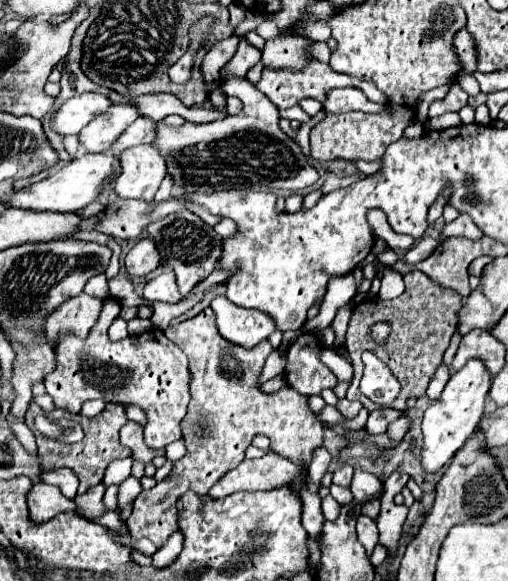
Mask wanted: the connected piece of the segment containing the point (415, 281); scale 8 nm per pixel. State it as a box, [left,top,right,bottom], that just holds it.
[347,271,461,411]

